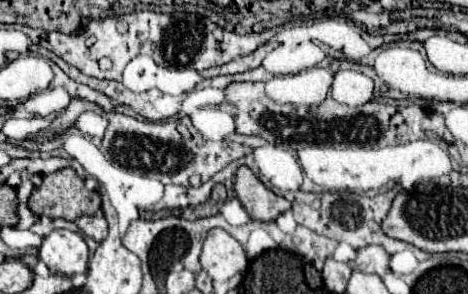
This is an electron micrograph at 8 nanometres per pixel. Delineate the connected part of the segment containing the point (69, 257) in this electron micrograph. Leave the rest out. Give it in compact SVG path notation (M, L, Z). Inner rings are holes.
M53 230L49 236L43 238L39 258L53 274L75 276L87 272L89 248L79 234L71 230Z

